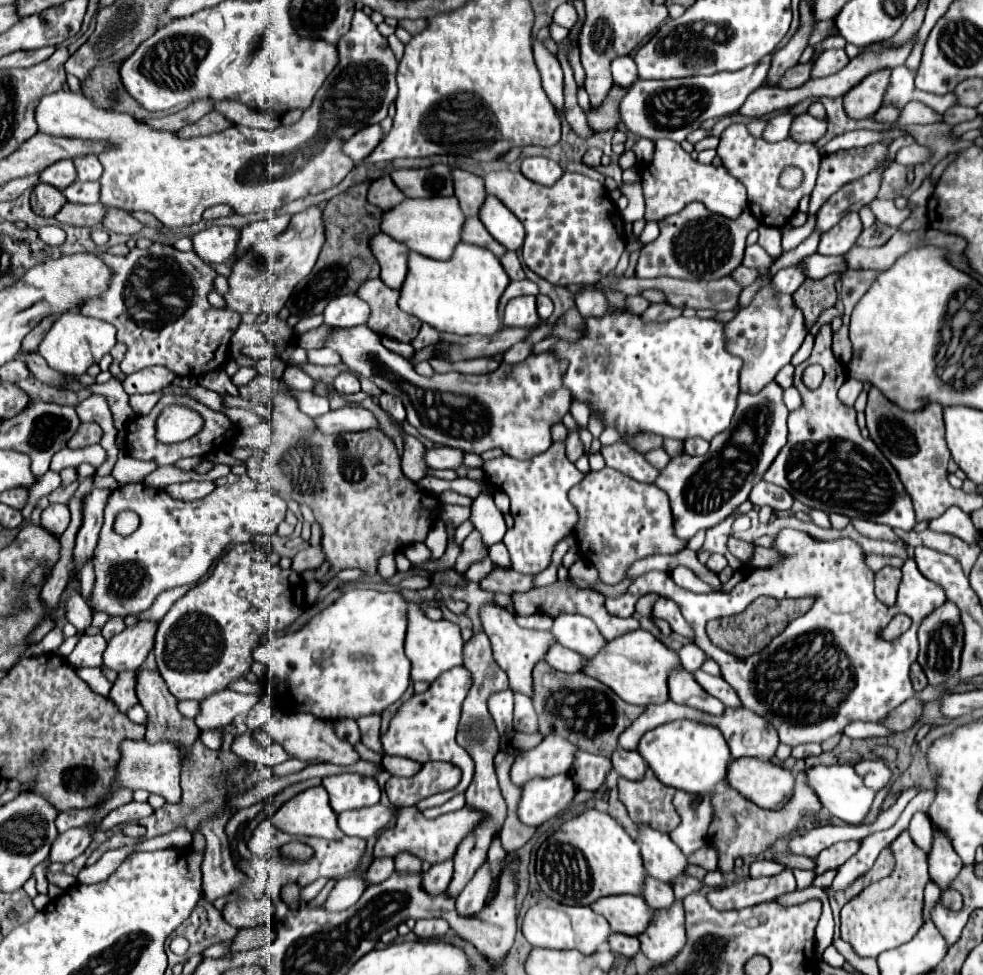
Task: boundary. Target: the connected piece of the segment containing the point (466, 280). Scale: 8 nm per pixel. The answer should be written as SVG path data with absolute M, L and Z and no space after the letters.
M461 242L455 256L445 262L421 256L417 252L409 254L409 274L405 286L401 288L399 306L435 330L445 330L459 336L493 336L501 330L501 316L497 308L507 286L509 276L495 254Z

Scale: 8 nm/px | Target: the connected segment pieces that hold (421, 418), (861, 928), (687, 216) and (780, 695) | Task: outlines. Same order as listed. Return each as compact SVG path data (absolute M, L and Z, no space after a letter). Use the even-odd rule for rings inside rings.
M365 324L353 328L333 328L331 334L323 340L323 344L335 350L341 356L343 364L349 366L349 370L369 378L383 392L399 396L407 410L407 422L415 426L425 438L429 438L435 444L459 448L465 452L481 454L489 448L501 448L507 456L513 456L517 460L529 460L537 454L543 454L551 446L551 424L559 422L569 412L571 406L569 390L561 386L561 370L565 370L565 362L557 362L551 356L551 352L533 354L513 366L503 362L495 372L483 376L449 372L449 374L435 374L433 378L425 378L411 368L407 358L387 350L381 344L381 338Z
M907 832L891 844L891 850L897 860L893 874L867 886L841 910L841 938L847 938L859 956L879 956L909 942L923 922L923 888L929 882L927 854L913 844Z
M701 202L687 204L681 212L667 216L659 222L661 234L655 242L645 244L639 254L635 274L641 278L685 278L685 280L717 280L731 274L743 260L745 238L755 230L759 222L749 210L741 214L739 220L721 218L709 212Z
M783 528L773 538L773 550L777 550L781 560L751 570L731 592L717 592L717 596L695 594L677 586L669 572L651 570L635 578L627 592L605 596L605 608L613 616L629 618L635 602L649 592L677 602L681 614L697 634L695 644L719 664L723 674L711 676L703 670L695 670L693 676L701 688L719 698L725 706L743 704L757 716L765 718L777 730L779 740L789 746L823 742L833 734L841 734L853 720L879 722L901 702L912 698L915 691L909 680L909 666L917 660L919 653L917 632L925 616L947 600L945 590L937 582L929 582L929 578L919 572L915 560L909 558L901 568L903 578L897 602L890 607L881 604L873 592L875 574L865 562L863 546L851 538L817 540L803 530ZM757 596L777 599L815 596L817 600L809 612L795 618L759 654L737 658L735 654L719 652L719 646L707 638L705 624L711 618L743 612ZM896 614L908 615L913 620L912 625L897 640L887 642L879 632Z

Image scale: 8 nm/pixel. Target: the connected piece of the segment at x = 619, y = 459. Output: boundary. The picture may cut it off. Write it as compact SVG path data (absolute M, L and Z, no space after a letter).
M621 440L613 446L601 448L601 454L605 454L605 462L609 468L623 472L629 478L635 478L637 482L653 484L659 476L659 470L655 466L651 466L643 454L639 454L637 450L633 450L631 446L627 446Z

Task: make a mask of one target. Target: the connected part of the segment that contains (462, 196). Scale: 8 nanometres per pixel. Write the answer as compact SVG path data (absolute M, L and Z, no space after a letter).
M453 170L453 182L455 182L455 196L459 198L461 210L465 216L477 216L481 210L481 204L487 198L487 192L483 188L483 178L475 176L467 170Z

